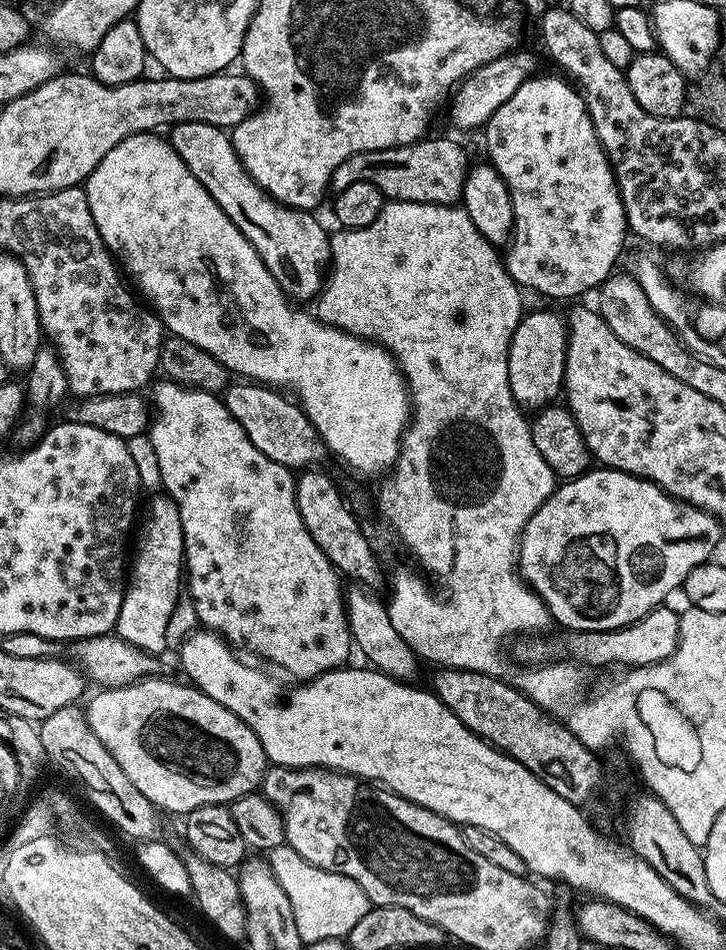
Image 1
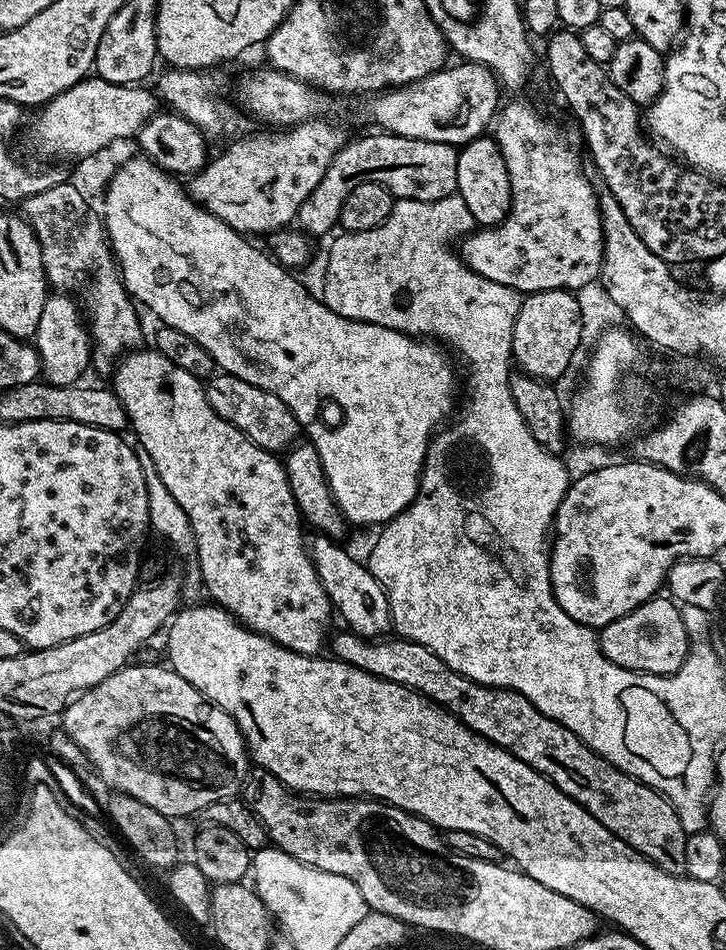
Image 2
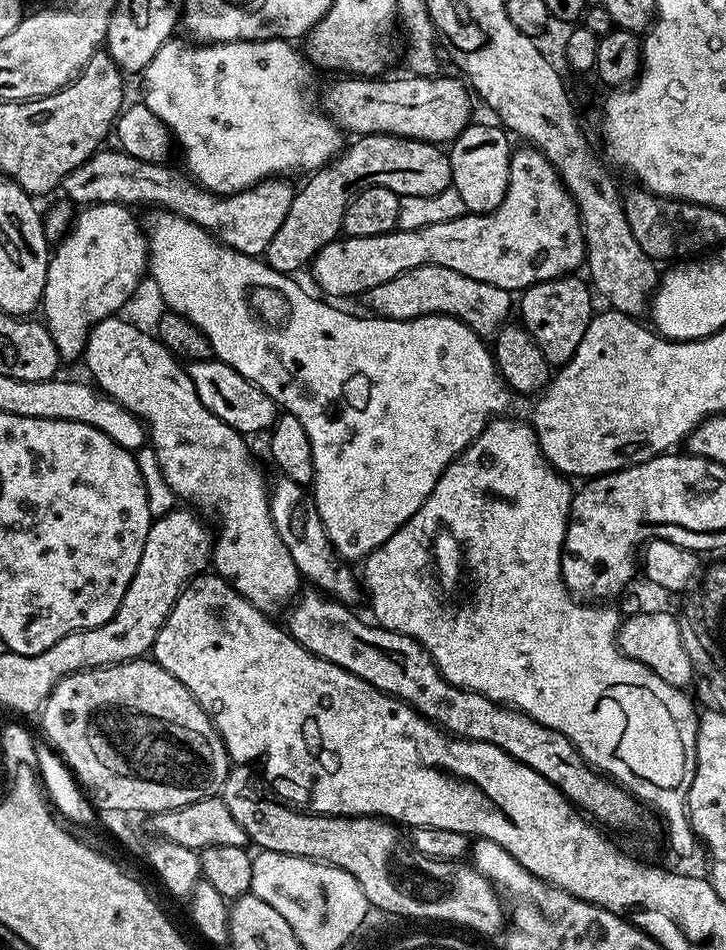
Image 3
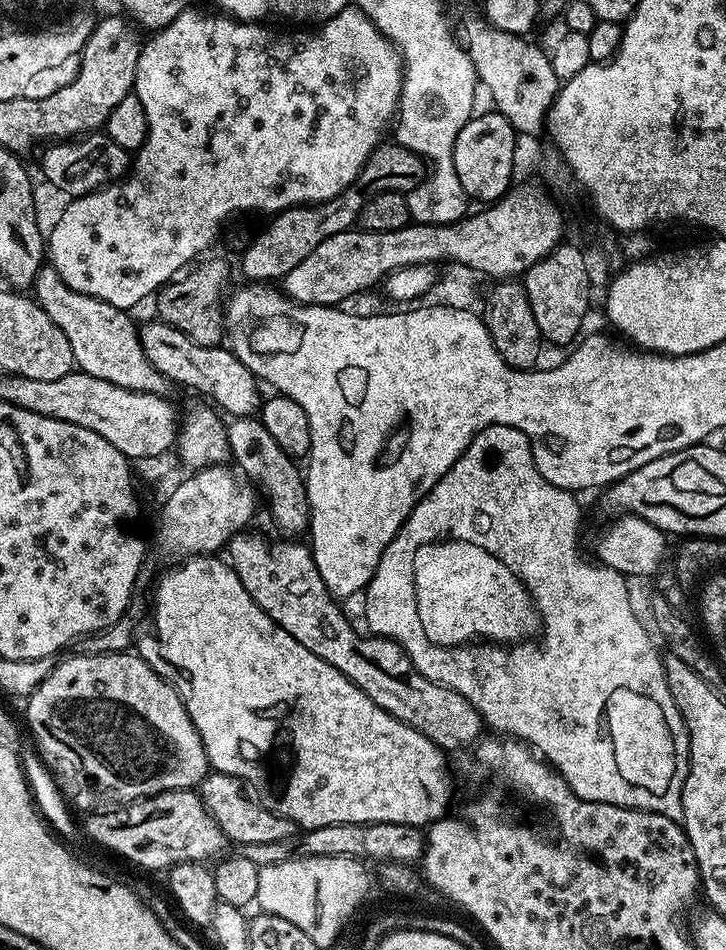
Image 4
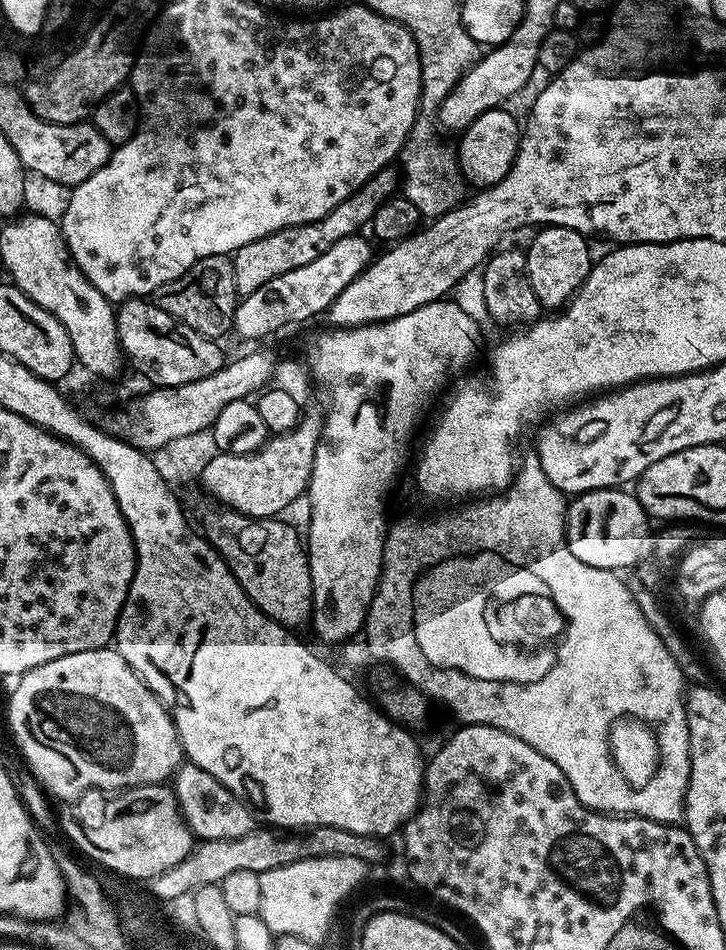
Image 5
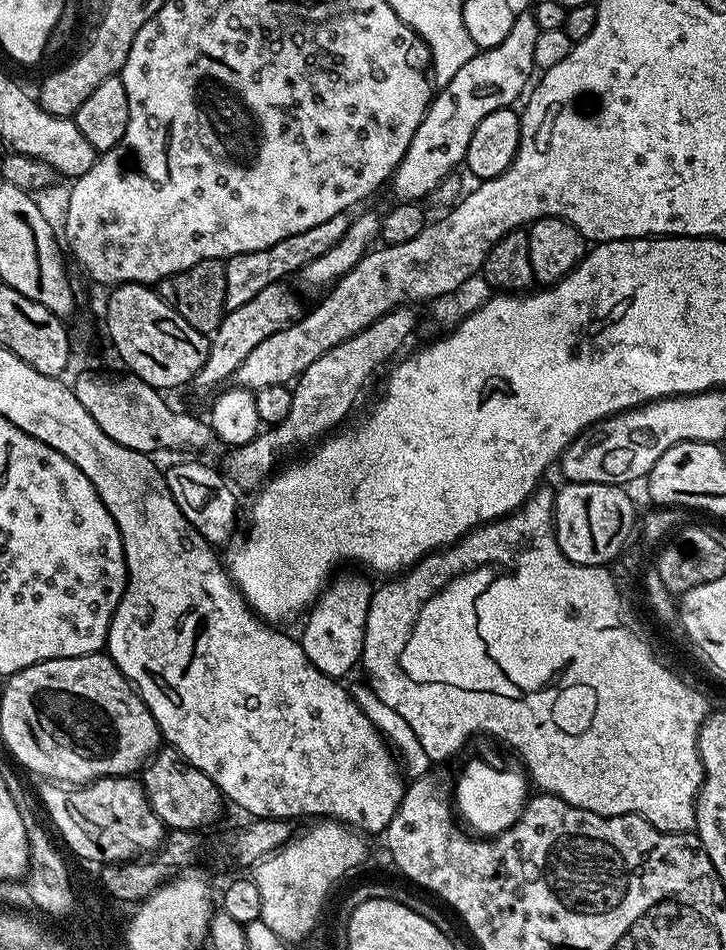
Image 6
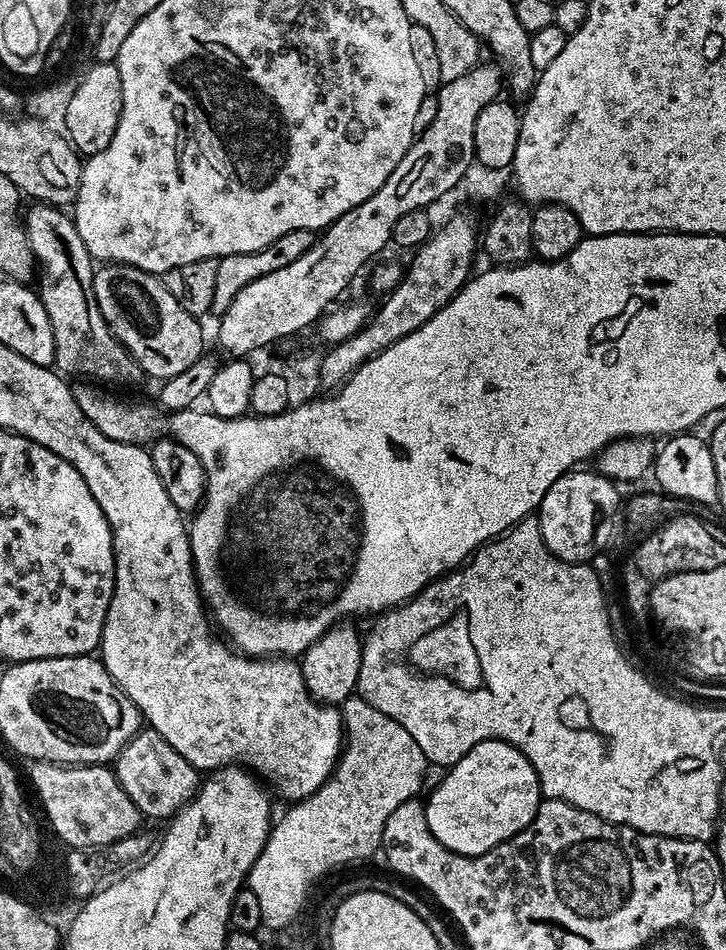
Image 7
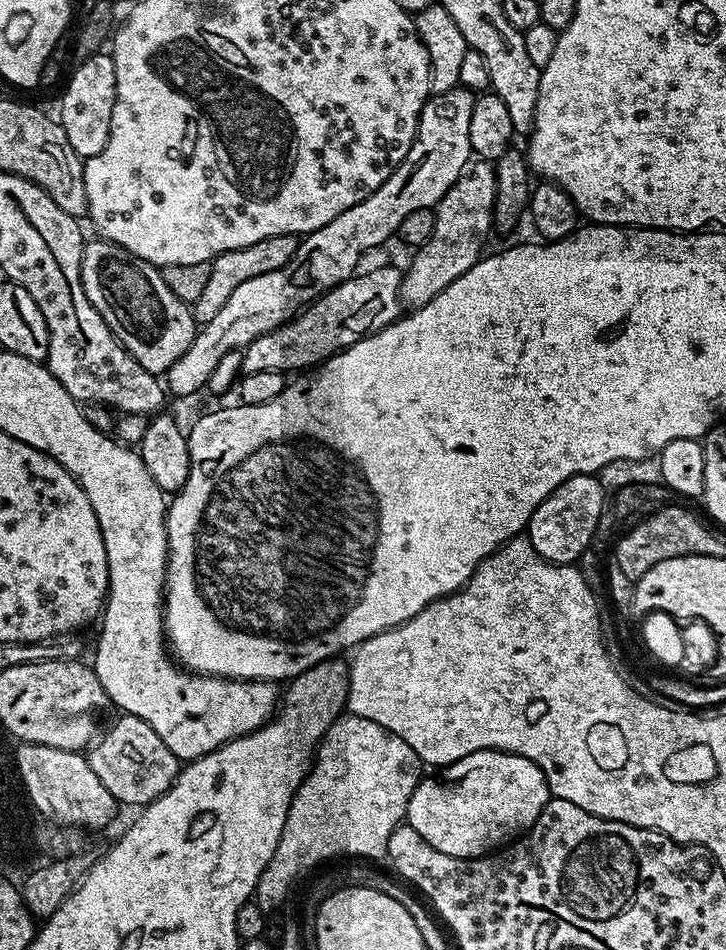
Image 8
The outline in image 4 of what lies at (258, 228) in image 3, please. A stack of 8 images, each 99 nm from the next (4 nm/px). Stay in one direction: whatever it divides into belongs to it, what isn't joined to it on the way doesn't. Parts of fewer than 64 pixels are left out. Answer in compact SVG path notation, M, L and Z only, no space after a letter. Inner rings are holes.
M100 130L87 136L52 142L45 148L48 149L40 160L40 168L44 171L45 178L58 191L65 192L65 197L68 198L97 192L104 185L121 179L130 168L130 154L127 150L118 146L118 142L114 142Z

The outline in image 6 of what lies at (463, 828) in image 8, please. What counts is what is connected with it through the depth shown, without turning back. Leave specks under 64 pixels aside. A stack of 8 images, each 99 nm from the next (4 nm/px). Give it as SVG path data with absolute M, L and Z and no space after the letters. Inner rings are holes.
M472 760L461 770L460 777L454 780L454 812L469 833L481 838L497 836L518 822L530 789L525 773L517 768L499 768L488 760Z

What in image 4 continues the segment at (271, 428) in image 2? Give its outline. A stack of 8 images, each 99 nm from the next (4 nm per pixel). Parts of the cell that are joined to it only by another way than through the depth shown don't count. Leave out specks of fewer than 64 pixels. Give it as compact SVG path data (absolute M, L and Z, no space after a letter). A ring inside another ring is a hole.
M163 322L148 324L139 329L140 345L153 366L173 385L181 384L184 388L193 388L204 396L209 396L211 403L221 413L229 417L251 416L262 403L261 385L256 375L238 359L227 347L211 348L198 346L198 342L190 342L186 334L174 330Z

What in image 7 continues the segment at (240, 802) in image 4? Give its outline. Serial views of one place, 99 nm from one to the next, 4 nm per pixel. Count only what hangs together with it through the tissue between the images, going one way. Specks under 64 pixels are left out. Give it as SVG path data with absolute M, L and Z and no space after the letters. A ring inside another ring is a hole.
M147 726L141 727L140 731L136 733L136 737L130 742L126 742L126 746L117 754L114 771L116 781L120 783L122 790L126 790L130 802L134 802L134 806L138 806L141 817L157 816L161 822L175 816L178 809L190 803L202 783L202 776L198 769L190 762L186 762L186 758L182 758L182 754L178 754L178 750L174 750L174 746L170 746L170 742L166 742L166 738L162 738L153 728Z

